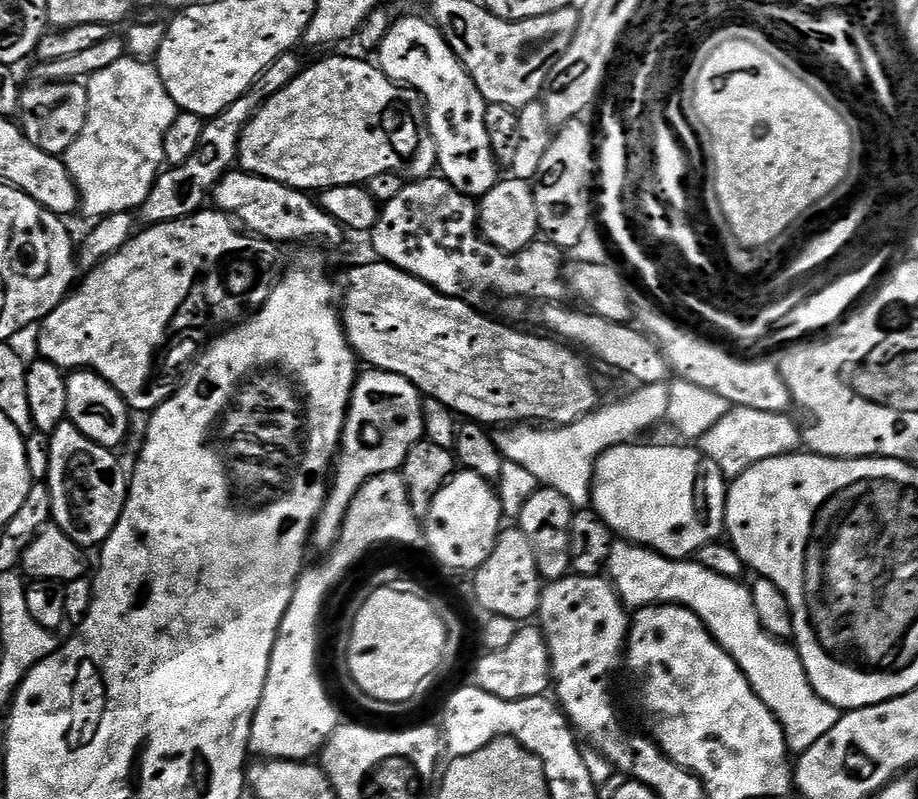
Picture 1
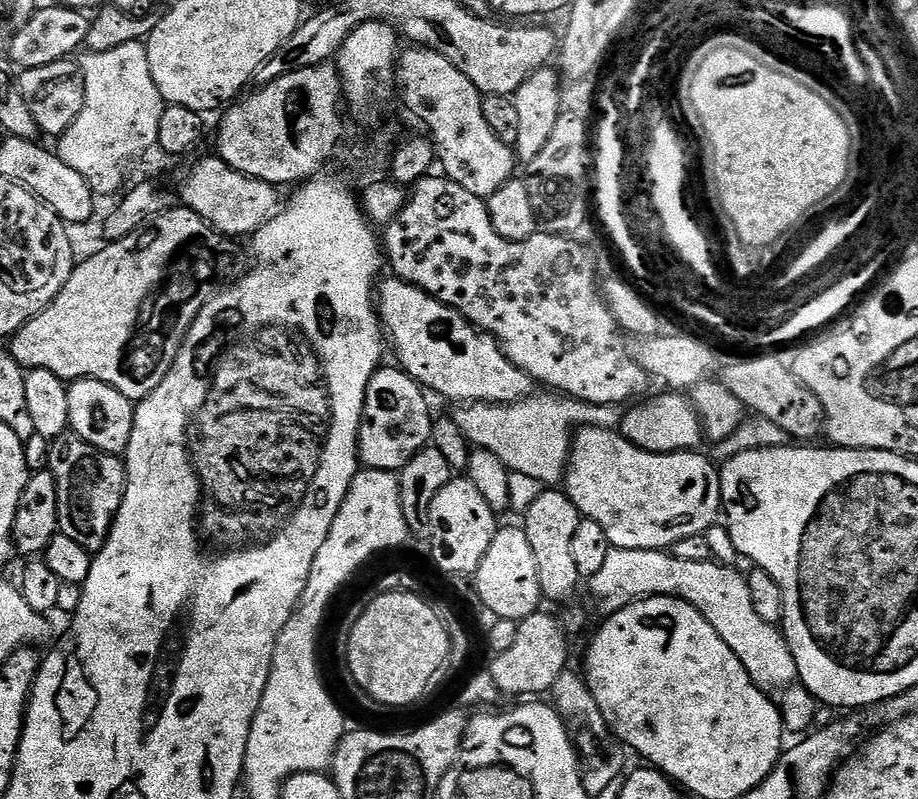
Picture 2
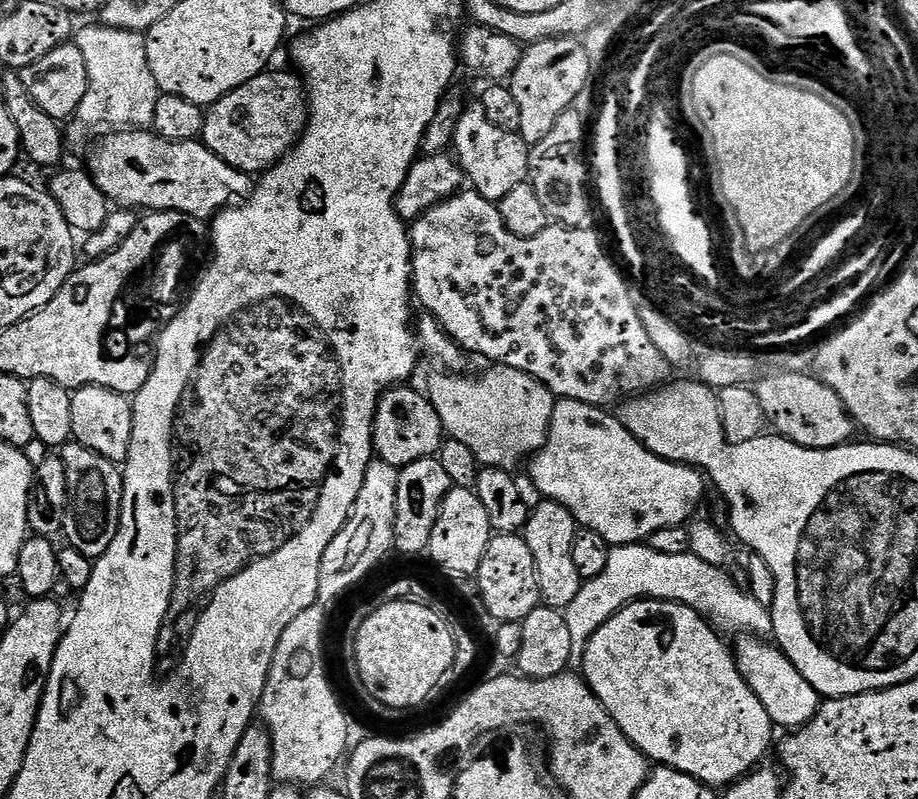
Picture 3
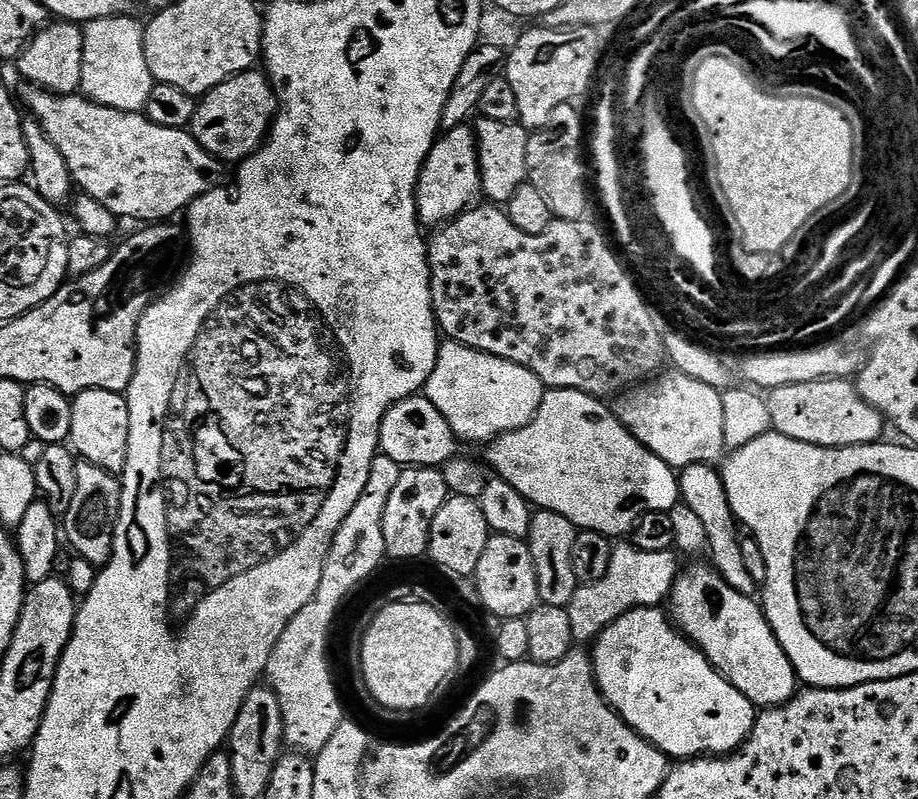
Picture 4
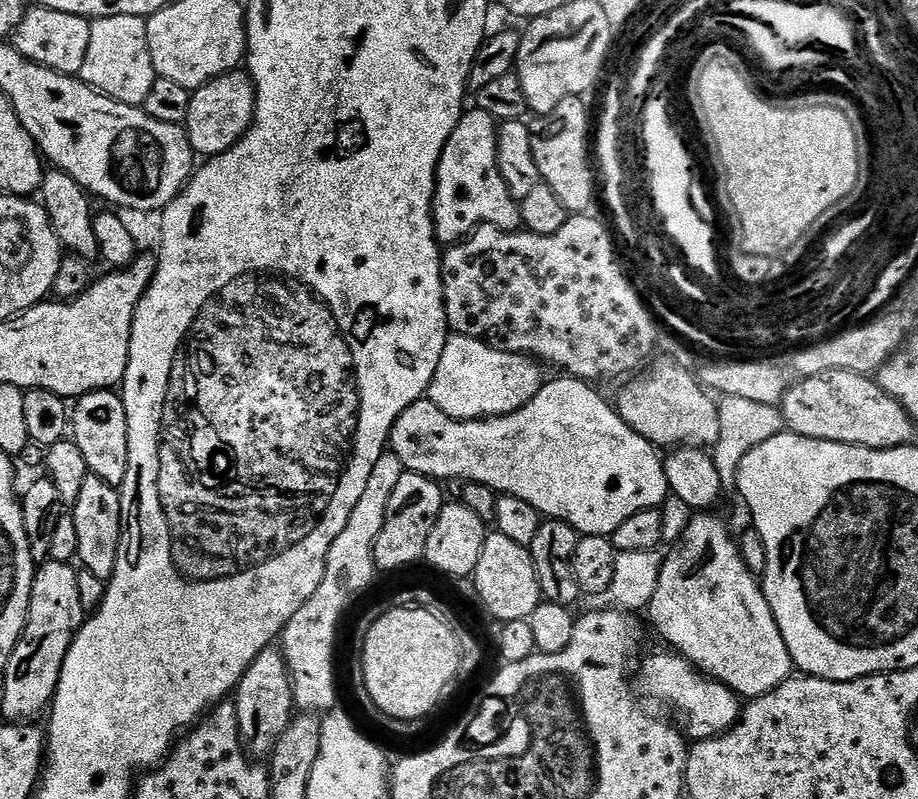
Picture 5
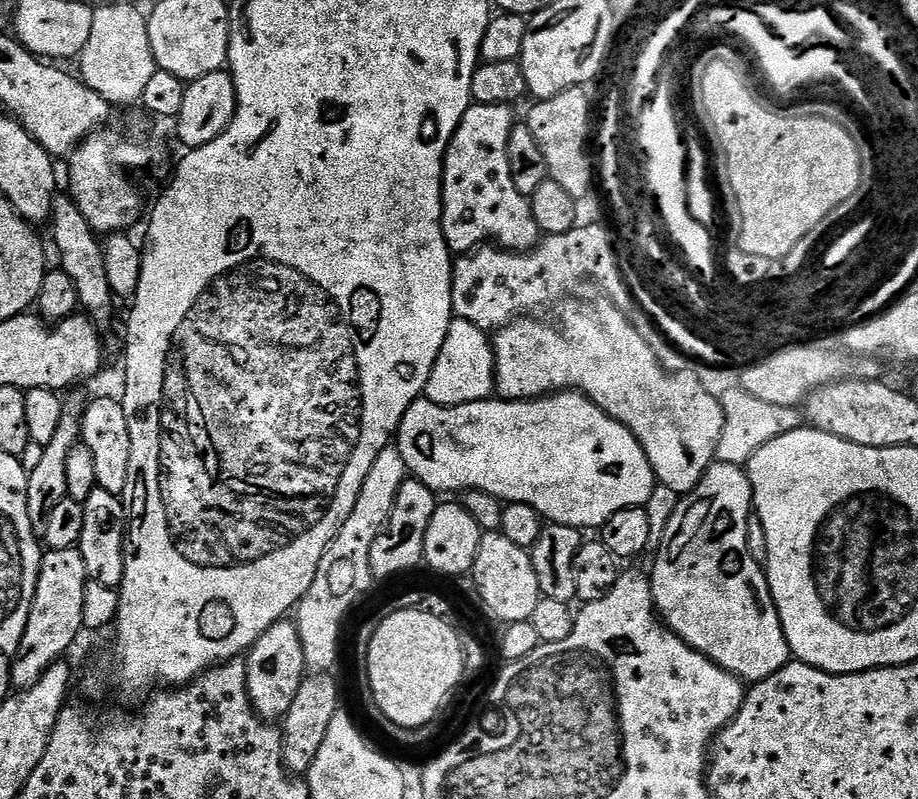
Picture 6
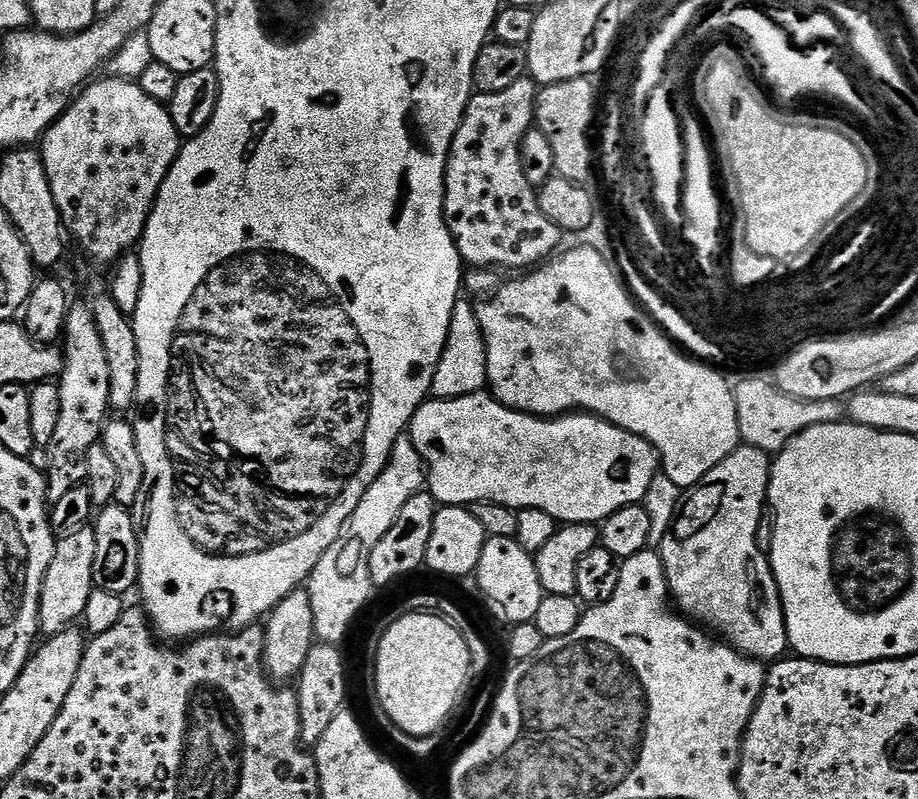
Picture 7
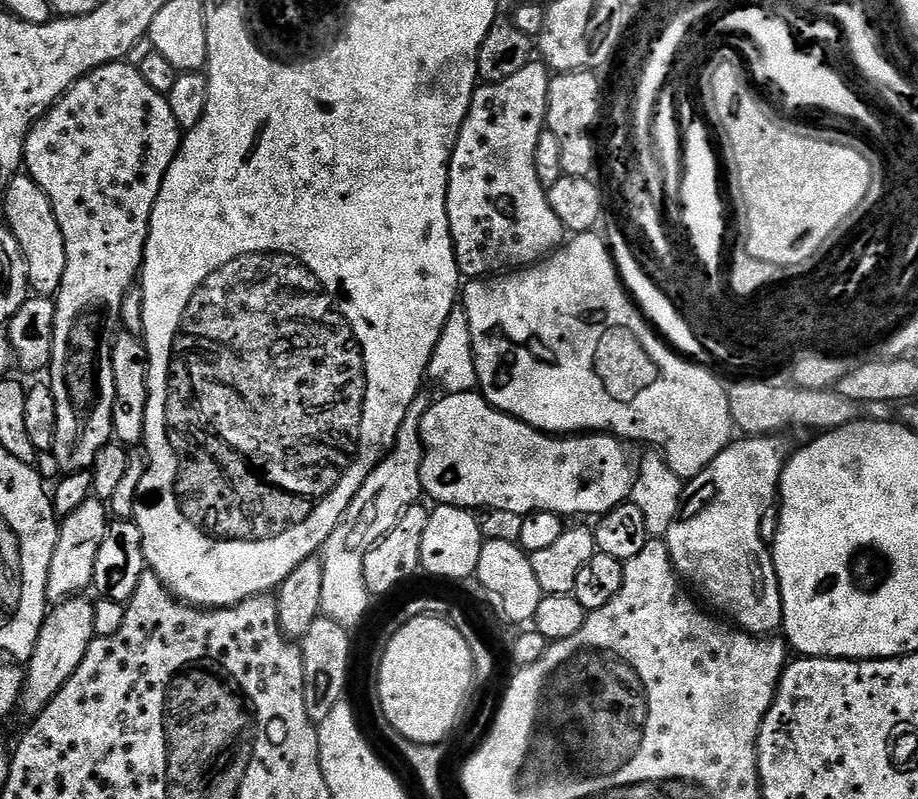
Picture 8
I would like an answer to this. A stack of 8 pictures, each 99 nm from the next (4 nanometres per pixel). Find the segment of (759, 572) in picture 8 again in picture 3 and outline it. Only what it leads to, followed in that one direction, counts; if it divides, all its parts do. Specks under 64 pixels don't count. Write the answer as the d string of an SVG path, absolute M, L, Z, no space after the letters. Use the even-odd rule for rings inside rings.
M748 634L741 635L737 640L740 641L734 644L734 655L738 670L750 686L750 690L754 690L754 694L758 694L758 702L762 702L762 706L766 706L766 714L770 714L773 725L777 729L795 730L811 722L821 706L822 697L819 692L814 690L814 686L810 686L810 682L806 682L806 678L802 678L800 671L788 661L788 657L780 651L779 647L772 642L764 644L768 642L760 638L753 638Z

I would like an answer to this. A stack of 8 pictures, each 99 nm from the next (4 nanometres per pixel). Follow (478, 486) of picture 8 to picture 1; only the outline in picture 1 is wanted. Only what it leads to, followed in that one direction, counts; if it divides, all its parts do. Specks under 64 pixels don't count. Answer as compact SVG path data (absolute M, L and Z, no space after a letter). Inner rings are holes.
M364 370L359 373L355 388L352 389L352 401L348 404L348 417L342 430L340 450L334 461L334 475L330 480L328 497L324 509L314 525L314 544L321 548L324 554L332 551L344 519L348 513L348 503L358 494L358 490L372 476L387 472L400 472L406 462L406 454L410 454L419 440L425 439L424 434L424 400L419 390L406 378L398 374L390 374L379 370ZM633 442L631 444L619 444L600 455L596 463L596 469L592 475L592 491L590 493L591 507L610 526L613 533L621 541L637 545L641 548L651 548L653 552L658 552L662 556L669 556L671 560L687 560L695 557L702 546L719 541L724 527L724 507L728 501L726 491L726 477L718 470L718 466L710 458L706 458L704 453L696 446L680 446L684 448L671 448L668 444L640 444L644 442Z

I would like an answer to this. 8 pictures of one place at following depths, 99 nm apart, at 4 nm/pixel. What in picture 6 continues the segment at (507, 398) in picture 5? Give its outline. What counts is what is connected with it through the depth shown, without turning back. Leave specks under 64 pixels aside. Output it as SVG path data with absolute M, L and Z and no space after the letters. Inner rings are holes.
M453 319L450 330L446 330L446 342L442 342L442 350L438 350L438 358L430 370L423 399L443 408L453 408L489 399L495 386L496 354L489 333L465 320Z

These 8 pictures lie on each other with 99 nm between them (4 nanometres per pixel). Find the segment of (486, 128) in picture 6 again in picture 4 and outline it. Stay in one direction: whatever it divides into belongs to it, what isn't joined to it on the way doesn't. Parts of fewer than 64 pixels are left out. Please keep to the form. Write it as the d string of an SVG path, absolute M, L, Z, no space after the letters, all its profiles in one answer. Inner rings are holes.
M468 126L447 129L432 145L416 184L416 214L421 225L435 230L455 220L481 199L483 191L475 131Z

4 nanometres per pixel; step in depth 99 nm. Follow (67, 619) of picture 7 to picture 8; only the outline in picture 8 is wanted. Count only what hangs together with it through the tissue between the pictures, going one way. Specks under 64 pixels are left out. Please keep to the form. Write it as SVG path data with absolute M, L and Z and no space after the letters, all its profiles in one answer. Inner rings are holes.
M89 498L78 506L70 515L59 521L60 537L54 550L54 558L50 562L50 574L48 575L48 602L55 606L64 600L79 597L87 588L93 587L94 562L98 558L98 548L108 533L110 523L110 508L97 498Z

